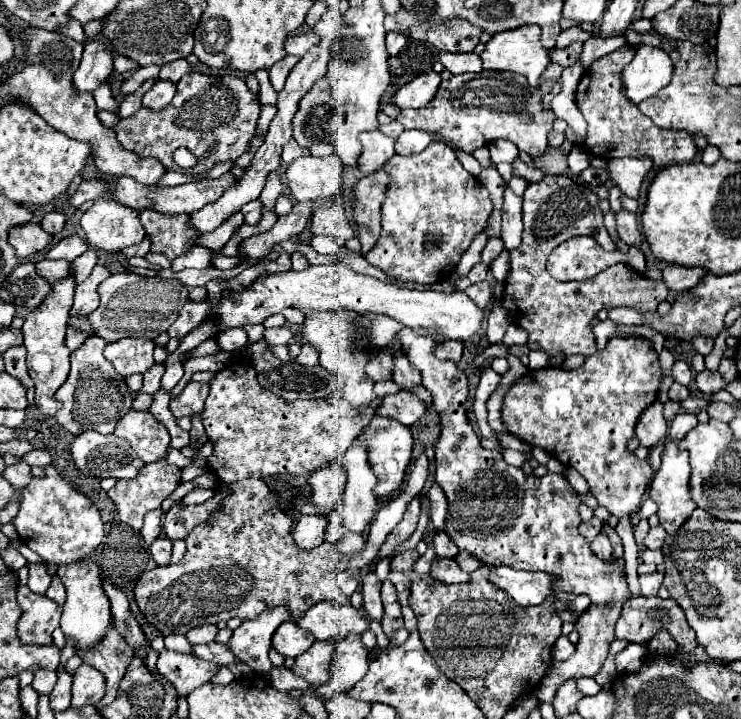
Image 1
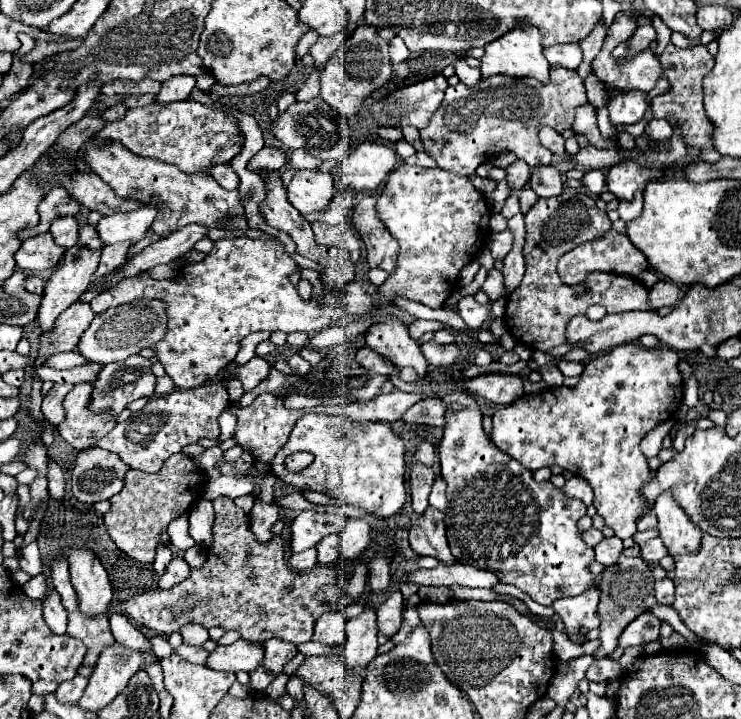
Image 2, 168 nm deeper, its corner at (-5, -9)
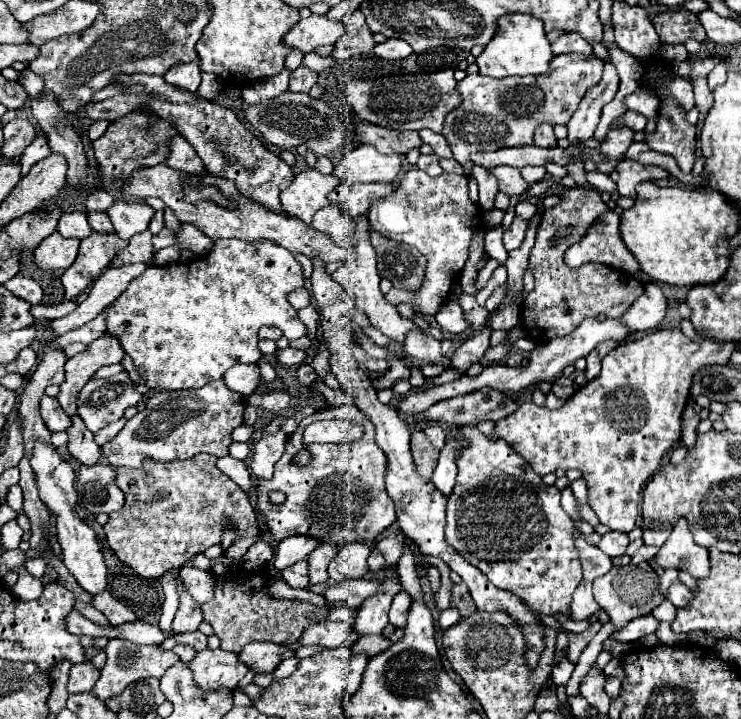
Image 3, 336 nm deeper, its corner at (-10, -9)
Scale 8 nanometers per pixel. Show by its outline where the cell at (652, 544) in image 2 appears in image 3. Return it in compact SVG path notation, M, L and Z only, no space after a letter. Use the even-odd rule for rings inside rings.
M642 545L634 555L632 555L632 563L640 563L640 561L650 561L654 559L654 555L658 553L660 547L654 547L654 545Z

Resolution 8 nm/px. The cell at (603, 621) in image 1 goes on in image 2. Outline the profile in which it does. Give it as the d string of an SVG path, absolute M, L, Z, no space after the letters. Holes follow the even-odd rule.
M621 555L617 559L615 565L605 567L605 571L601 573L601 581L599 581L599 591L601 591L601 601L599 601L599 619L601 619L601 633L599 633L599 641L601 647L595 653L595 659L607 659L609 653L615 651L617 647L617 639L623 633L623 629L641 613L651 611L657 601L655 601L655 593L653 593L653 575L649 565L641 559L641 557L625 557Z

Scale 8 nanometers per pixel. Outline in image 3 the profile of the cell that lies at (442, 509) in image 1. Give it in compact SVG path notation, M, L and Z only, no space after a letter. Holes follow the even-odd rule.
M454 439L444 445L438 457L438 465L434 469L434 477L432 477L432 483L436 485L436 489L446 497L452 493L454 483L456 483L456 463L454 463L456 447L458 443Z

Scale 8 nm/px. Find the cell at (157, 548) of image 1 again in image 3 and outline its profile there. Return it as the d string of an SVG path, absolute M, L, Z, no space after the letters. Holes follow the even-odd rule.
M184 565L180 567L180 581L186 587L186 593L190 593L196 599L196 603L202 605L212 599L214 579L208 571L198 569L194 565Z

